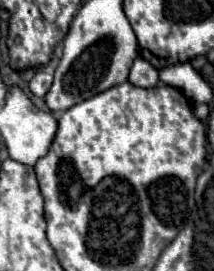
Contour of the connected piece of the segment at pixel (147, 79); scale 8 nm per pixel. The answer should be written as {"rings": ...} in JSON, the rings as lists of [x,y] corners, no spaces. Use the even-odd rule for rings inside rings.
{"rings":[[[138,57],[130,69],[130,77],[128,81],[136,87],[144,87],[144,89],[152,89],[158,85],[158,69],[154,65],[150,65],[146,59]]]}

